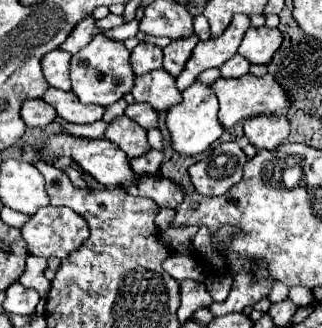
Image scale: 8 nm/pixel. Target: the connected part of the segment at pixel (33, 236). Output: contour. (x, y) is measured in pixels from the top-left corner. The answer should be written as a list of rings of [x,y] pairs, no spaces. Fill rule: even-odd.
[[[53,205],[41,207],[37,213],[33,213],[19,231],[21,231],[21,239],[27,243],[27,251],[31,255],[59,257],[59,259],[63,259],[71,251],[79,249],[89,237],[89,225],[83,217],[79,217],[75,211],[71,211],[67,207],[53,207]]]

